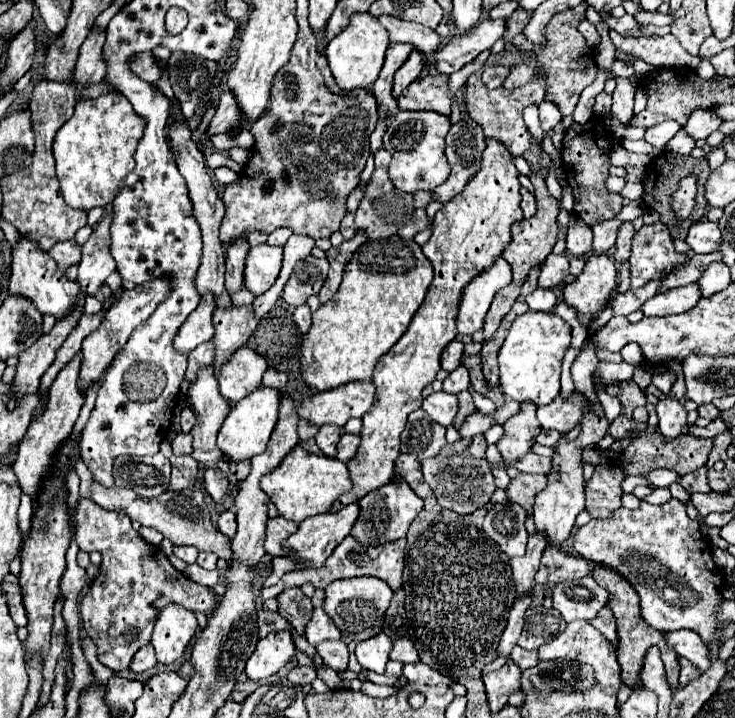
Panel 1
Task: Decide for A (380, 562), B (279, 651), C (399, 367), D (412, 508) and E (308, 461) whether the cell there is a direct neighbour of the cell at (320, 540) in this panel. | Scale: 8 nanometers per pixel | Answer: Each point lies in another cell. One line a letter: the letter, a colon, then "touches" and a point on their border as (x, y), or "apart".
A: touches (330, 554)
B: apart
C: touches (344, 506)
D: touches (357, 518)
E: touches (313, 516)

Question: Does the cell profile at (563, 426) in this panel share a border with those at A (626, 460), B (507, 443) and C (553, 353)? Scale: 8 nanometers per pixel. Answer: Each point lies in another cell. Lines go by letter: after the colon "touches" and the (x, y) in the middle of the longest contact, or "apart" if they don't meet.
A: apart
B: touches (537, 418)
C: touches (549, 402)

